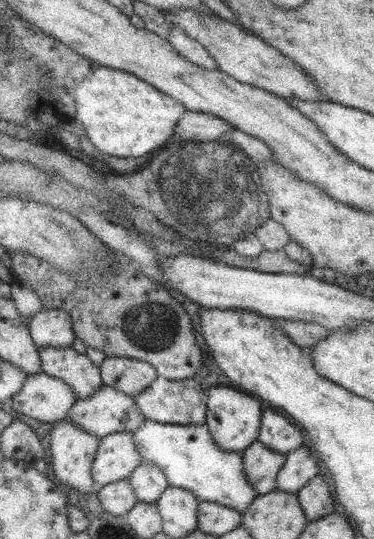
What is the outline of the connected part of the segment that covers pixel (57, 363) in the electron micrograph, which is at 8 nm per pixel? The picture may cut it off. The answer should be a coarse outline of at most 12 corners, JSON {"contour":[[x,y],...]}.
{"contour":[[72,347],[38,349],[42,372],[77,398],[103,387],[100,367]]}

